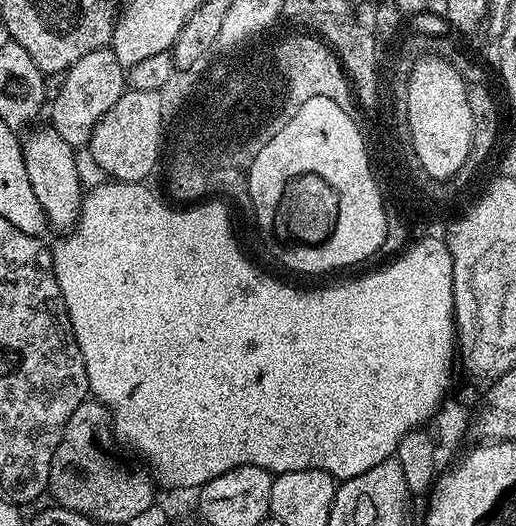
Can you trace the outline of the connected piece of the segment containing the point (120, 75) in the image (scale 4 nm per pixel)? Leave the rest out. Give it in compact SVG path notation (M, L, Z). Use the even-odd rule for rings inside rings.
M111 46L99 47L86 57L82 57L75 65L63 72L60 92L51 96L52 119L50 125L74 149L87 148L92 127L122 97L126 90L126 69L114 57Z

